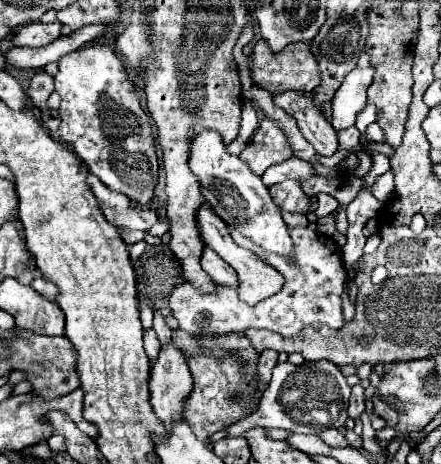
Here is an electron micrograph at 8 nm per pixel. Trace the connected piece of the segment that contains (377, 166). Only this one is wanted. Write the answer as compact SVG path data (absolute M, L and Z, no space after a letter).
M377 154L377 156L373 156L373 168L371 168L371 172L363 178L365 182L373 182L375 178L379 178L381 174L385 174L387 170L390 170L390 160L387 156L383 156L383 154Z

